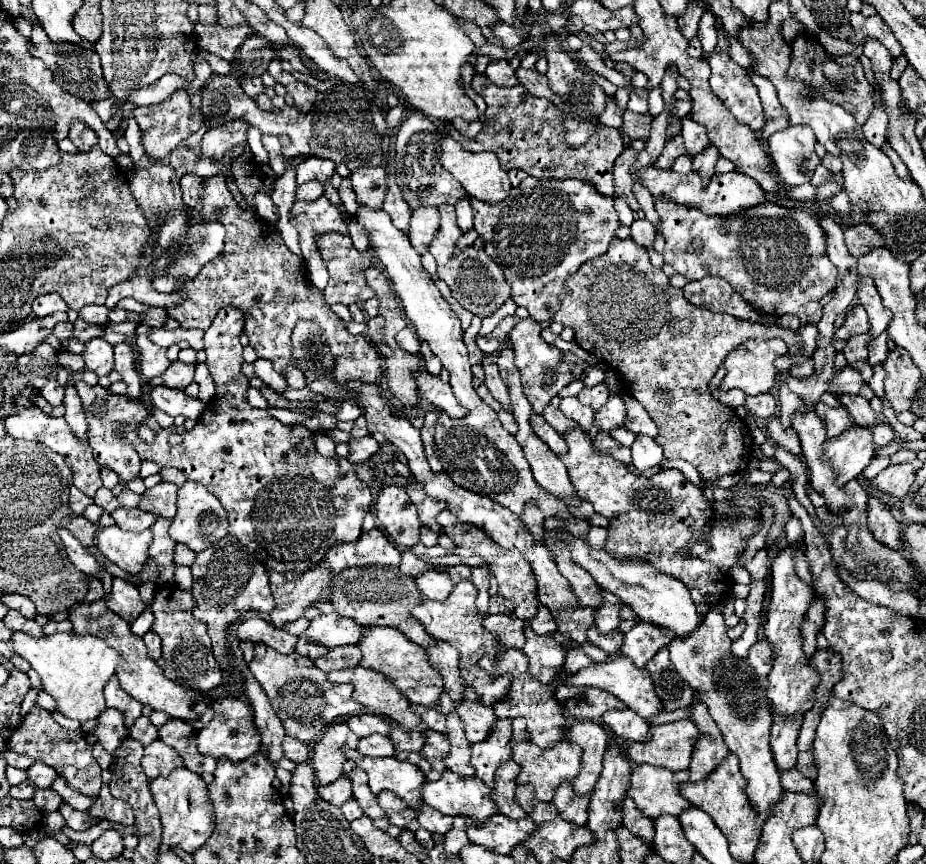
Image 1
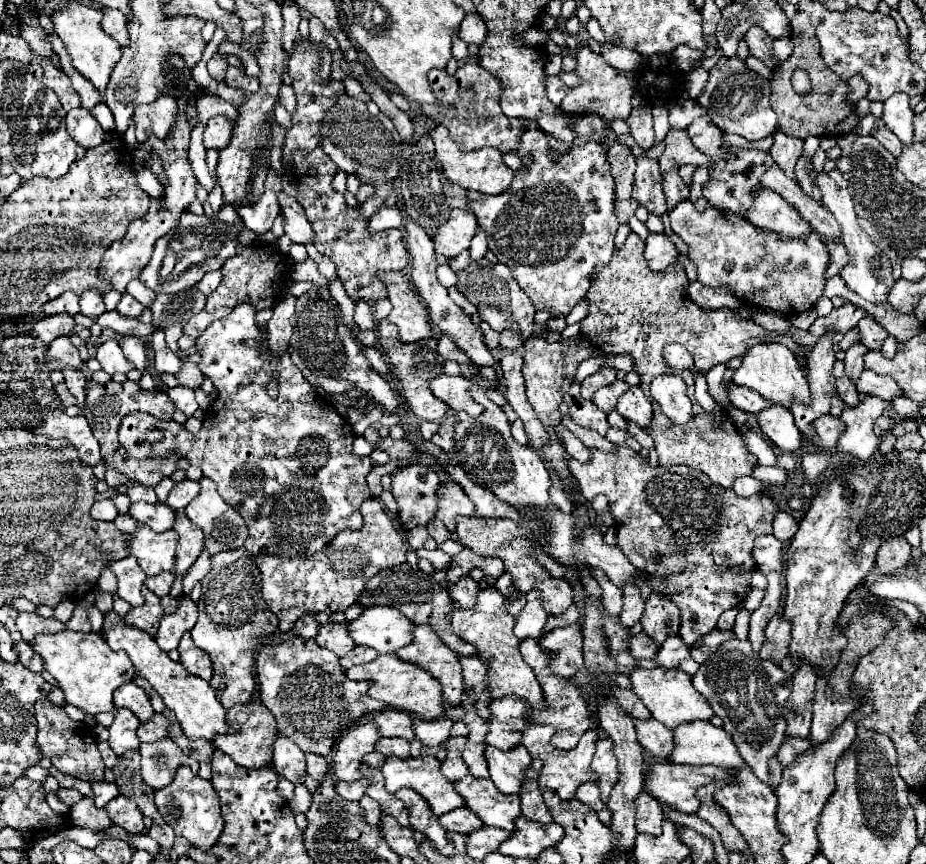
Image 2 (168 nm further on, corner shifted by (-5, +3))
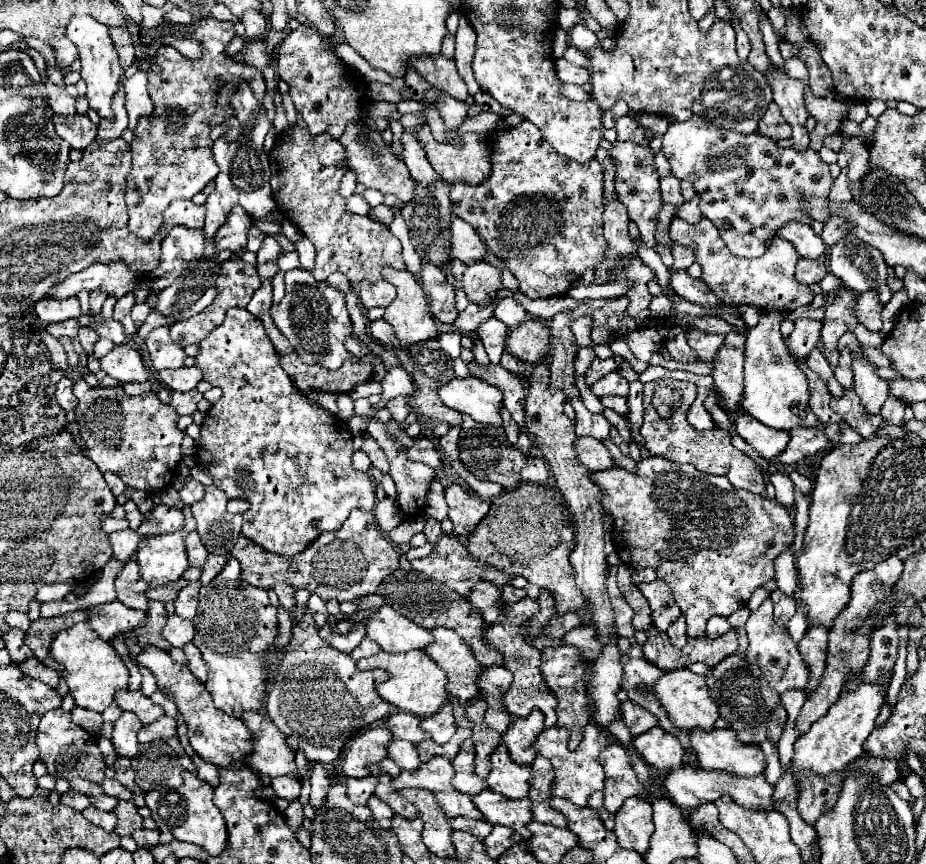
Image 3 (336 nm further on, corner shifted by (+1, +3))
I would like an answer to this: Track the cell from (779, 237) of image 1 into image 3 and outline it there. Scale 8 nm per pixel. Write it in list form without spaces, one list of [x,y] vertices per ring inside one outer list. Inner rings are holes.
[[[676,217],[670,225],[670,239],[692,249],[696,263],[702,267],[702,281],[708,283],[712,291],[716,291],[716,297],[722,299],[728,305],[756,305],[762,311],[794,311],[796,307],[810,305],[814,299],[814,293],[808,285],[800,285],[794,279],[794,267],[800,259],[792,243],[776,237],[768,251],[762,257],[756,259],[740,259],[734,257],[724,241],[718,235],[718,229],[712,221],[702,219],[698,225],[690,225],[684,219]]]

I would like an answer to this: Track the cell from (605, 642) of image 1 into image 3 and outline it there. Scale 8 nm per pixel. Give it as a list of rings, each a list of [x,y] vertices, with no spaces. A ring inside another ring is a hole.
[[[648,457],[648,459],[642,459],[642,461],[638,463],[638,471],[636,471],[636,473],[630,473],[630,471],[626,471],[626,469],[620,469],[620,467],[618,467],[618,469],[596,471],[596,473],[594,473],[594,481],[596,481],[596,483],[602,487],[602,491],[604,491],[604,497],[602,497],[604,509],[614,517],[612,537],[614,537],[614,547],[616,547],[616,553],[618,553],[620,561],[622,561],[624,565],[632,567],[632,569],[644,569],[644,567],[656,569],[656,571],[658,571],[658,577],[664,579],[664,581],[672,587],[674,599],[676,599],[678,607],[682,609],[682,613],[686,615],[688,637],[702,637],[702,639],[688,639],[688,643],[686,643],[682,649],[676,649],[676,647],[672,647],[672,643],[670,643],[670,639],[668,639],[666,633],[656,631],[656,627],[654,627],[654,635],[652,635],[650,629],[648,629],[648,631],[646,631],[648,639],[646,639],[646,643],[644,643],[644,647],[642,647],[642,649],[644,649],[644,657],[646,657],[650,663],[654,663],[656,667],[660,667],[662,671],[674,671],[674,669],[686,667],[686,665],[696,663],[696,661],[702,661],[702,663],[714,667],[716,663],[720,663],[720,661],[726,659],[728,655],[738,653],[738,637],[736,637],[736,631],[734,631],[734,629],[730,629],[728,633],[724,633],[724,635],[718,637],[718,639],[710,639],[710,637],[704,637],[704,633],[706,633],[706,623],[708,623],[708,619],[710,619],[712,615],[728,617],[728,615],[732,615],[734,611],[746,607],[746,605],[748,605],[748,599],[752,597],[752,593],[754,593],[760,585],[764,585],[766,581],[774,579],[774,559],[776,559],[780,553],[784,553],[788,547],[792,547],[792,543],[794,543],[794,527],[792,527],[792,519],[790,519],[786,507],[782,507],[780,503],[776,503],[776,501],[772,501],[772,499],[766,499],[766,497],[762,497],[762,495],[754,495],[754,493],[750,493],[750,491],[736,489],[736,487],[732,487],[732,483],[728,483],[728,479],[724,479],[724,477],[720,477],[720,475],[702,473],[702,471],[696,471],[692,465],[678,465],[678,463],[666,461],[664,457]]]

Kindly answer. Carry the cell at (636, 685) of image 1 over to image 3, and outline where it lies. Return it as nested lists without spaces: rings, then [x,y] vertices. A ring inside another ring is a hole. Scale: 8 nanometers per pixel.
[[[676,669],[676,671],[664,673],[654,683],[654,693],[658,695],[660,703],[664,705],[664,709],[668,711],[668,715],[670,715],[670,719],[672,719],[672,723],[676,727],[684,727],[684,729],[700,727],[700,729],[712,731],[716,719],[720,717],[720,711],[716,707],[716,701],[708,693],[706,679],[702,675],[692,673],[690,669]]]

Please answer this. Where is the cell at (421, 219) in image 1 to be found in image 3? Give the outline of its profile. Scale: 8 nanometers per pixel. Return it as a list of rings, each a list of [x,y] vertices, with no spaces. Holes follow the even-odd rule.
[[[460,217],[452,219],[452,249],[450,255],[454,259],[468,263],[476,263],[476,261],[486,261],[488,257],[488,249],[484,245],[484,241],[476,235],[476,231],[472,229],[470,223],[462,221]]]

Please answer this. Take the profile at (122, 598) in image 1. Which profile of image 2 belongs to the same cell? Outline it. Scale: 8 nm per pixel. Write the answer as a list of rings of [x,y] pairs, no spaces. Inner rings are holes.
[[[146,585],[142,587],[142,595],[144,595],[144,605],[140,607],[132,607],[126,615],[124,615],[124,623],[138,627],[150,635],[156,635],[158,631],[158,623],[164,617],[164,609],[160,605],[160,597],[150,595],[150,589],[146,589]]]

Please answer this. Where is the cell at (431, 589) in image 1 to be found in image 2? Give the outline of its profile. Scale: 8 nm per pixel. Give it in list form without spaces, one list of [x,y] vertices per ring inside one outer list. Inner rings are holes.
[[[468,575],[462,577],[454,585],[446,585],[446,591],[448,591],[454,607],[472,607],[478,589],[480,589],[480,585],[472,577],[468,577]]]

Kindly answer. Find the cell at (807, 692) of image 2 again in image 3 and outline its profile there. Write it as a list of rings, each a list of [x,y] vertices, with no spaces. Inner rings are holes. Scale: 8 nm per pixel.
[[[808,627],[804,637],[798,641],[800,653],[804,655],[804,661],[810,667],[810,681],[804,693],[814,691],[818,687],[818,681],[824,673],[826,665],[826,647],[828,647],[828,627]]]

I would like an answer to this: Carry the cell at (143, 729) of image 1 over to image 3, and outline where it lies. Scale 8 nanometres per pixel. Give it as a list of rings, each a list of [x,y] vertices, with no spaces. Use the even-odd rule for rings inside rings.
[[[164,715],[156,723],[150,723],[150,725],[142,727],[140,733],[138,733],[138,741],[140,743],[150,743],[150,741],[166,739],[166,737],[172,737],[172,735],[176,735],[176,719]]]

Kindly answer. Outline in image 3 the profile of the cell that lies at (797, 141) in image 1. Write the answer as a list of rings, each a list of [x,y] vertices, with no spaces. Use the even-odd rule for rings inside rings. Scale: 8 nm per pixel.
[[[851,234],[830,247],[830,273],[858,293],[878,291],[882,305],[892,299],[886,287],[886,263],[880,251]]]

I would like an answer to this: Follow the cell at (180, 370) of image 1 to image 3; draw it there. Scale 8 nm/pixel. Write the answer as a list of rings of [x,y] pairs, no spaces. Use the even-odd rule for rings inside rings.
[[[182,367],[182,369],[164,369],[160,371],[160,379],[172,391],[190,391],[202,381],[202,371],[198,367]]]

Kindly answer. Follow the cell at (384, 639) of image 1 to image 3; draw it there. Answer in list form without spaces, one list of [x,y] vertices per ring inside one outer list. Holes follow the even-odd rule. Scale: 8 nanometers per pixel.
[[[444,627],[432,629],[432,635],[434,643],[426,647],[426,653],[446,671],[448,693],[462,701],[480,697],[480,691],[476,691],[476,675],[480,675],[480,667],[484,665],[474,659],[468,643]]]

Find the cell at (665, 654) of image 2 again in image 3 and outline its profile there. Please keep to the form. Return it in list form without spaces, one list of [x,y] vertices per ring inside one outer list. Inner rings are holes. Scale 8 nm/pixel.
[[[680,615],[680,619],[676,619],[676,623],[672,623],[670,629],[668,629],[666,633],[668,633],[668,637],[670,637],[670,641],[672,641],[674,647],[678,647],[678,649],[684,647],[686,639],[688,639],[688,635],[686,635],[686,621],[684,621],[684,615]]]

